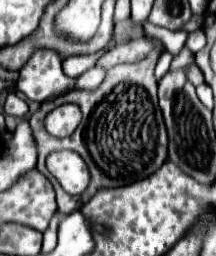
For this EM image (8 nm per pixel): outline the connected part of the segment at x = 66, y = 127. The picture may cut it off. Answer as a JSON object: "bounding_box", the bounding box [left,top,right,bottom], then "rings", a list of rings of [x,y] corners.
{"bounding_box":[44,105,80,139],"rings":[[[60,105],[44,119],[44,127],[50,135],[62,139],[70,137],[80,124],[80,109],[76,105]]]}

